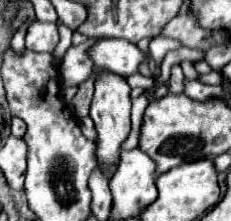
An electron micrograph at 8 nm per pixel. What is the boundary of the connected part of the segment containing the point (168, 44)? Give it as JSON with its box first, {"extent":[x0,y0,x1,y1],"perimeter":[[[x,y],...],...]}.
{"extent":[149,36,182,58],"perimeter":[[[158,36],[152,39],[149,44],[149,52],[151,58],[164,58],[169,50],[176,50],[181,48],[182,45],[179,41]]]}

